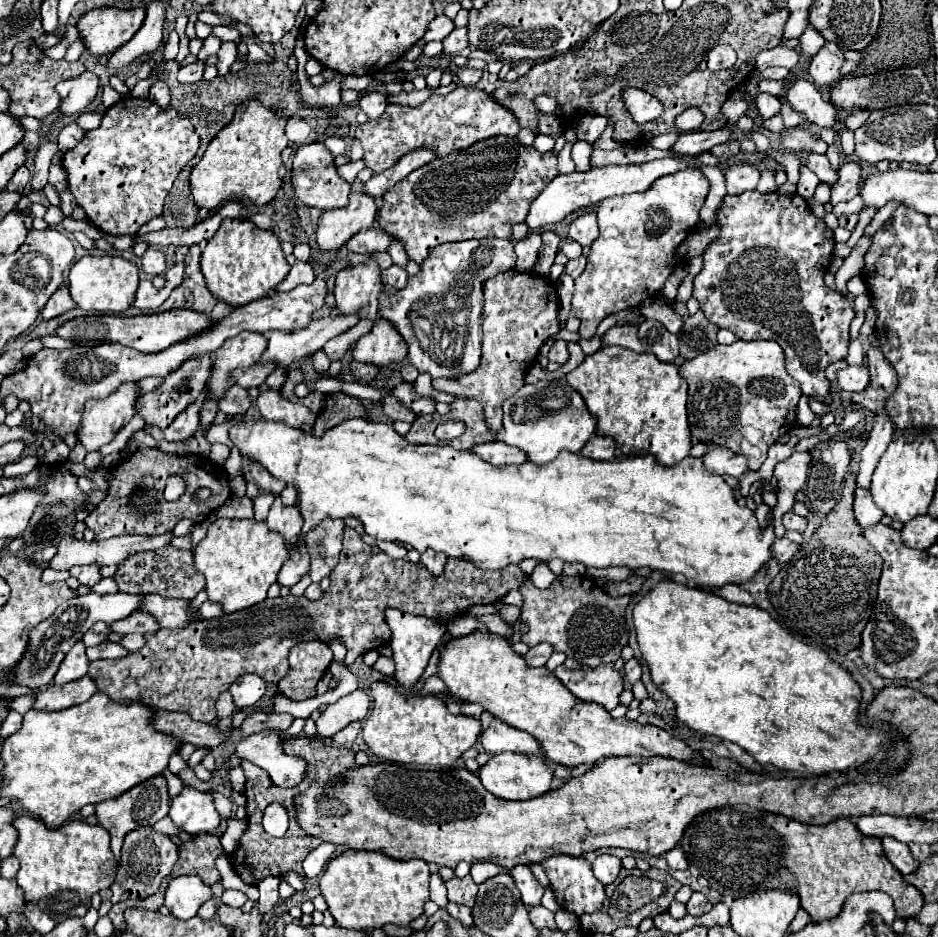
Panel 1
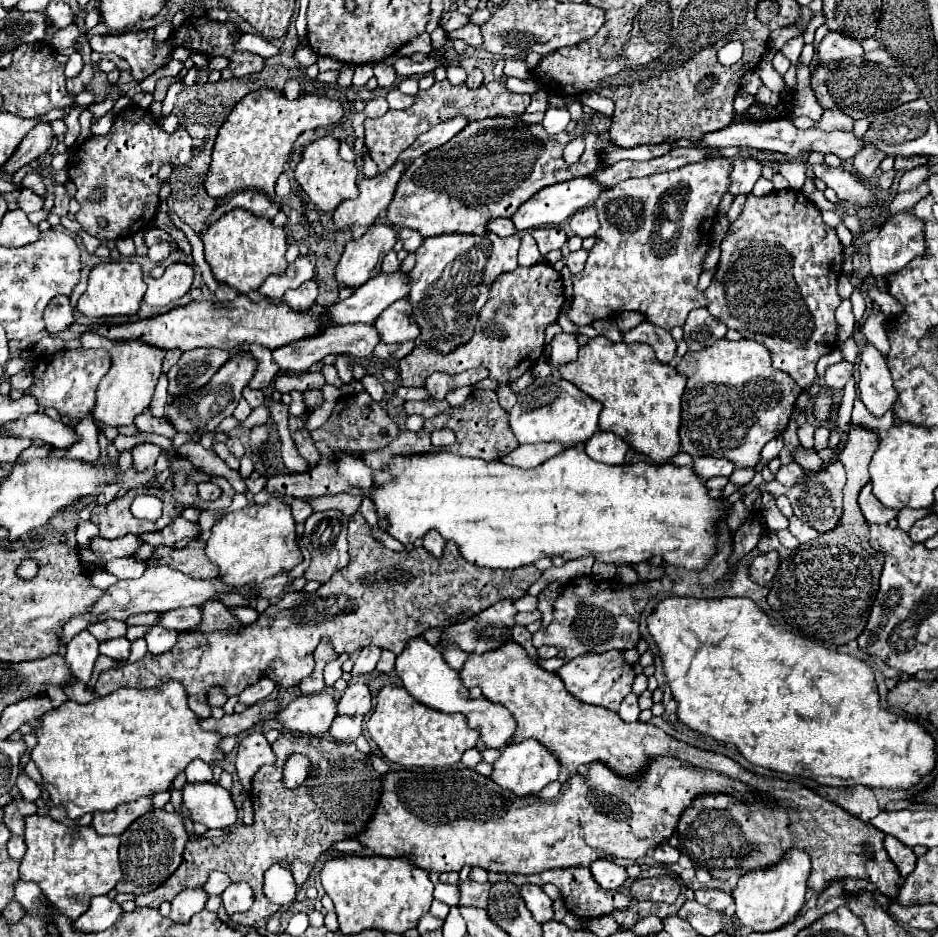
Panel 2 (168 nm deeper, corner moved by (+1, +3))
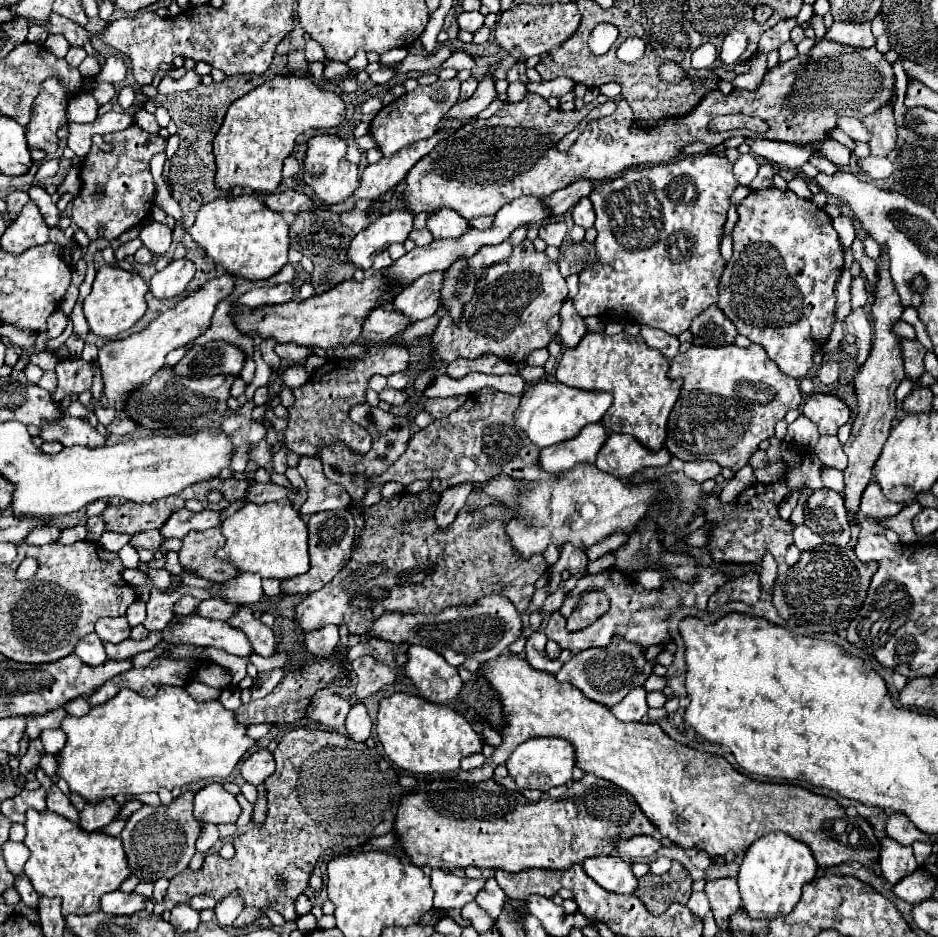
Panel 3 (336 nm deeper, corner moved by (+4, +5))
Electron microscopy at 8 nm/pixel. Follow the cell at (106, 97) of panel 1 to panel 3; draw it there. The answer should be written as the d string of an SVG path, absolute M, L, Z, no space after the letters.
M108 56L104 68L98 74L98 80L116 84L116 82L122 82L126 78L126 72L128 72L128 66L124 64L122 56Z

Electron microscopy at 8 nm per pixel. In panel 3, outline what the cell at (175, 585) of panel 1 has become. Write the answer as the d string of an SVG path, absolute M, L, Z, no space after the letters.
M210 528L204 532L188 532L178 552L180 564L188 570L194 570L202 578L210 578L214 582L228 582L236 578L240 572L232 568L230 560L216 558L216 550L222 544L224 536L220 528Z

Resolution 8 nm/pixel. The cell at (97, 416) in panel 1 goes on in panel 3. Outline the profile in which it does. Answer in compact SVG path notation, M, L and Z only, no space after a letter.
M228 272L218 278L212 278L206 284L202 284L196 292L182 298L174 308L162 312L154 322L150 322L150 326L146 330L142 330L138 334L130 334L124 340L108 342L98 354L108 402L116 410L122 410L128 392L132 392L140 384L148 382L164 366L164 358L170 350L192 342L194 338L198 338L200 334L204 334L210 328L210 320L212 320L212 314L214 314L218 302L228 298L234 292L234 286L236 286L236 276L232 276Z

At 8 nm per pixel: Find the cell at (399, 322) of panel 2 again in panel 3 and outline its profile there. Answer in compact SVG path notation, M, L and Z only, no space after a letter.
M430 272L406 286L396 298L394 308L404 312L412 322L432 316L440 308L440 290L444 282L444 272Z

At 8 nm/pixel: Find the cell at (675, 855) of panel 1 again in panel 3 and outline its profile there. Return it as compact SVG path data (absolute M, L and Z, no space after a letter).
M632 836L616 844L616 856L652 858L658 848L660 848L660 842L656 842L652 836Z

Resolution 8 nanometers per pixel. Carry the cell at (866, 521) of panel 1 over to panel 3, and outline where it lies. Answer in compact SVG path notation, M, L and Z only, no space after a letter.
M870 482L862 494L860 512L864 516L890 518L890 516L896 516L902 508L904 508L904 504L896 504L896 502L890 502L888 498L884 498L884 494L876 482Z

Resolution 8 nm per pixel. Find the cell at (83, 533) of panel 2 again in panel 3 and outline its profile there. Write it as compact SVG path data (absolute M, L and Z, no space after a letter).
M92 516L88 518L86 526L89 526L89 529L91 529L89 531L92 533L91 538L89 538L88 534L87 540L92 540L93 542L97 543L105 530L104 520L100 516Z

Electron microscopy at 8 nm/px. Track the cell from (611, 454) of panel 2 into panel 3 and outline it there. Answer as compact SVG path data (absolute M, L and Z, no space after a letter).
M612 434L598 454L596 468L616 478L632 478L640 468L666 466L668 462L670 452L666 448L652 452L628 434Z

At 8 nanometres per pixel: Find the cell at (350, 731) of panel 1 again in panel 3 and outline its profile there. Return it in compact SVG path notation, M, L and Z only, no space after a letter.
M356 704L348 718L346 718L346 734L354 740L354 742L366 742L372 734L372 720L364 708L364 704Z

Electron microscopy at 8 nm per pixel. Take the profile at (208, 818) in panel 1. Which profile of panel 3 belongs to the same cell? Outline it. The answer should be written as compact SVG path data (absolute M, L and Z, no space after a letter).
M218 782L208 784L194 796L194 816L200 822L212 822L212 824L236 822L240 812L242 808L236 796L226 792L224 786Z

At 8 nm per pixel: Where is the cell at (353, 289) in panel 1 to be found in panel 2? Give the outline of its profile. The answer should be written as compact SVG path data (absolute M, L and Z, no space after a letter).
M373 224L363 238L347 242L341 260L335 270L335 280L345 288L359 288L363 282L375 278L381 272L381 262L389 250L393 250L397 234L393 226Z

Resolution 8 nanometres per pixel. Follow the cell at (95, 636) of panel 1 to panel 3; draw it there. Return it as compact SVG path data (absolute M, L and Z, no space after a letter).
M104 618L96 622L96 634L100 636L102 642L122 642L126 638L130 638L130 624L126 622L126 618Z

